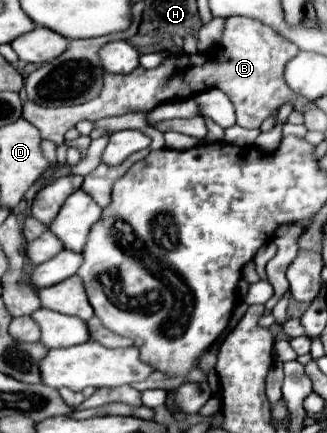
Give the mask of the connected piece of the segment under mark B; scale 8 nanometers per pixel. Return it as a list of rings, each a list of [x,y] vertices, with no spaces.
[[[229,17],[225,23],[223,39],[217,51],[211,55],[179,55],[167,59],[157,69],[137,67],[129,75],[105,73],[105,85],[97,99],[69,107],[41,107],[33,101],[25,101],[23,117],[41,131],[43,139],[61,145],[67,129],[75,127],[83,119],[97,121],[103,117],[115,117],[133,111],[151,111],[153,107],[165,101],[193,97],[205,89],[221,89],[235,105],[237,125],[245,129],[259,129],[259,125],[285,103],[291,103],[295,111],[305,113],[309,99],[291,91],[283,79],[285,63],[293,59],[297,53],[297,45],[277,35],[265,23],[251,17]]]

